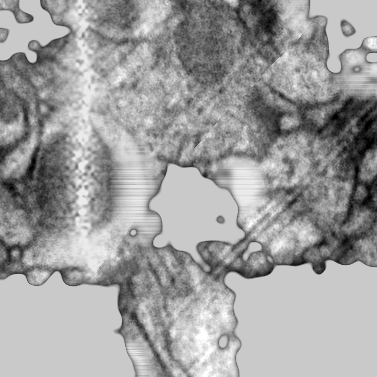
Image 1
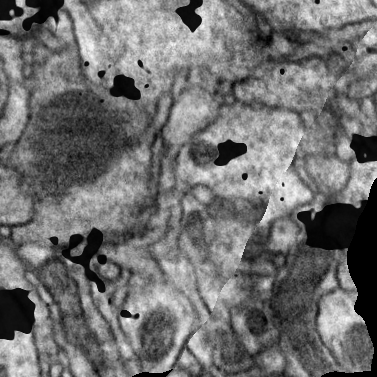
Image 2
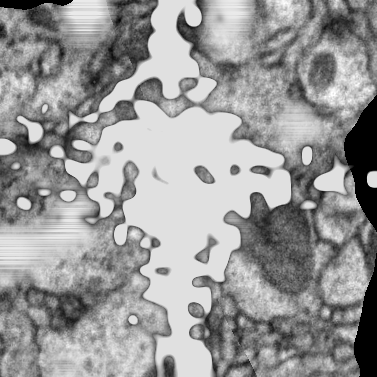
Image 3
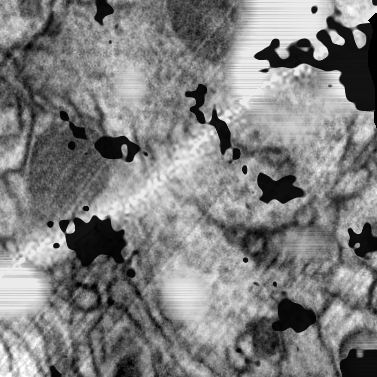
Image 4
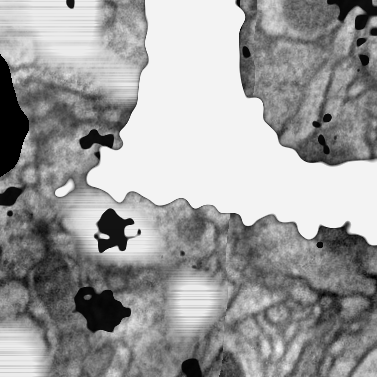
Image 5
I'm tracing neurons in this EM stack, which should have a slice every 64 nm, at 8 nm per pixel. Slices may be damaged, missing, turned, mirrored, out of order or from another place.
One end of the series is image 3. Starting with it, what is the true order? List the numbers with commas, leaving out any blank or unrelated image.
3, 4, 1, 5, 2

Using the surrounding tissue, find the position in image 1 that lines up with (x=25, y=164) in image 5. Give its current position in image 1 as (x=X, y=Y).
(x=366, y=181)

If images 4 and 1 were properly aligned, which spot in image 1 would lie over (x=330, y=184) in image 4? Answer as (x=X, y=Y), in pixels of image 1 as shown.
(x=338, y=225)

